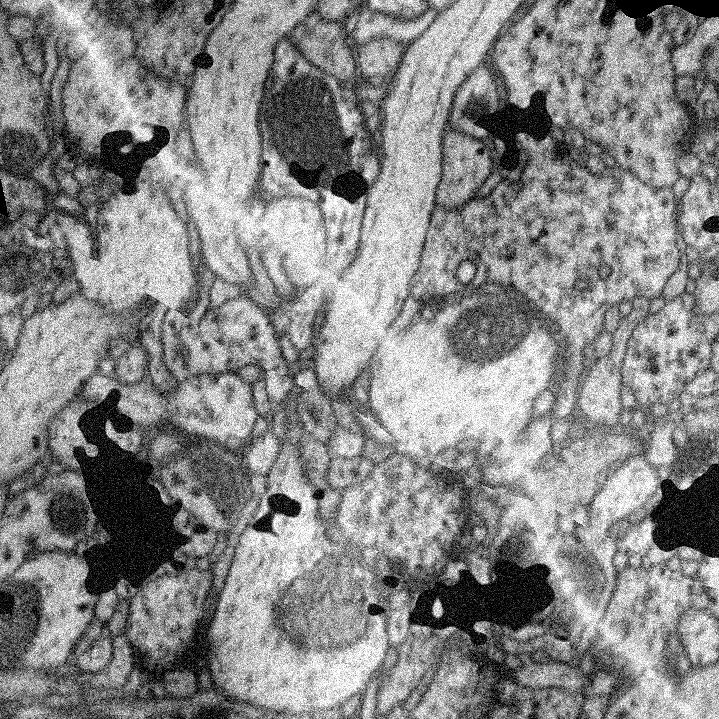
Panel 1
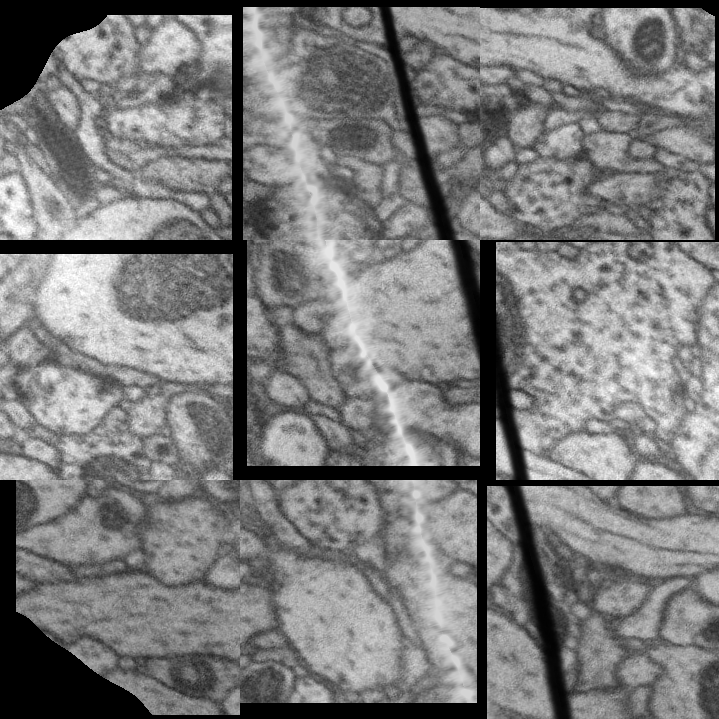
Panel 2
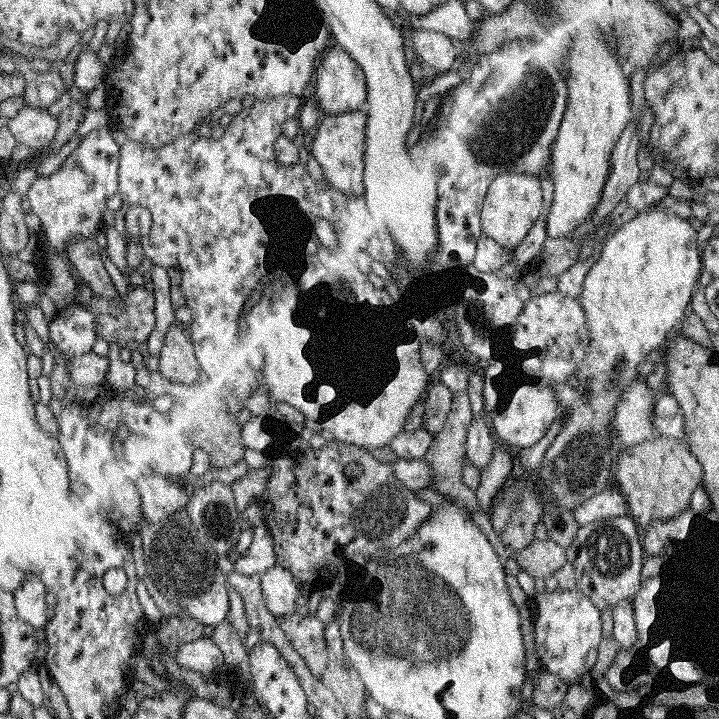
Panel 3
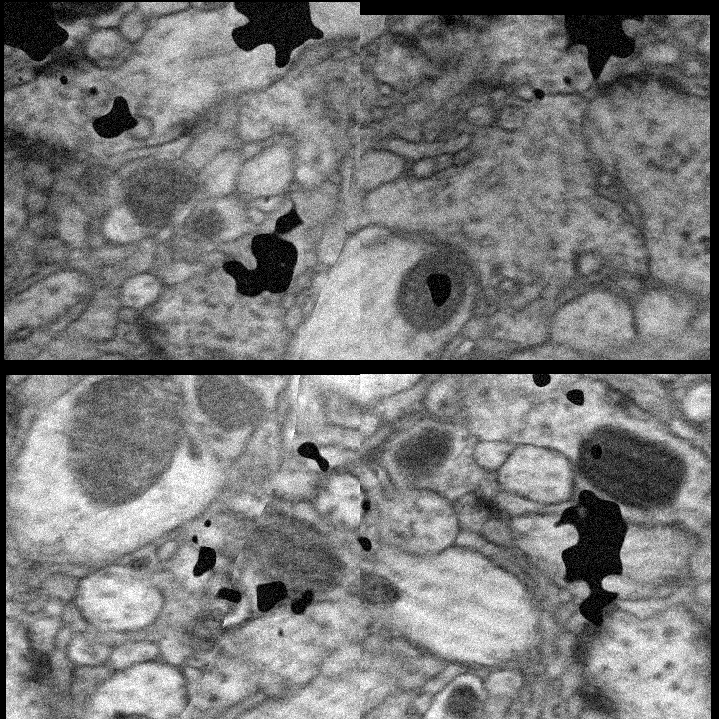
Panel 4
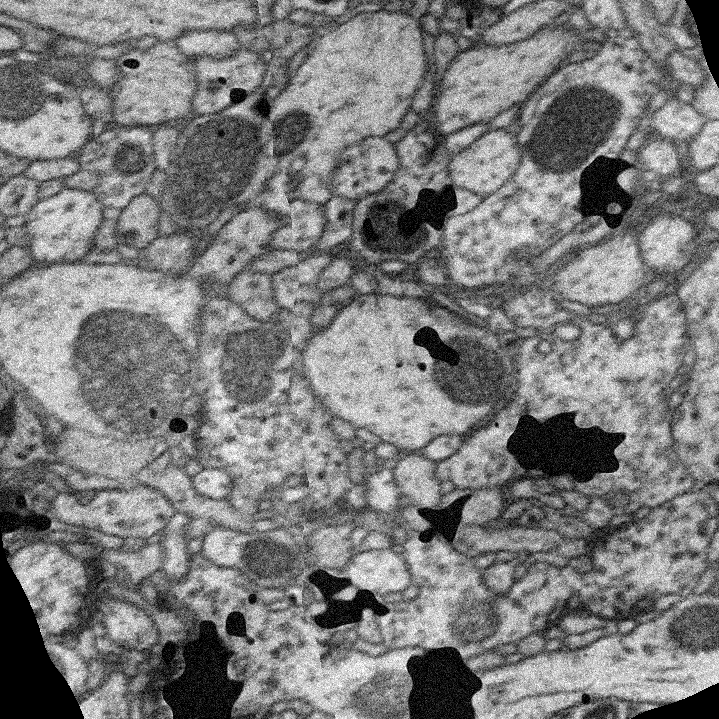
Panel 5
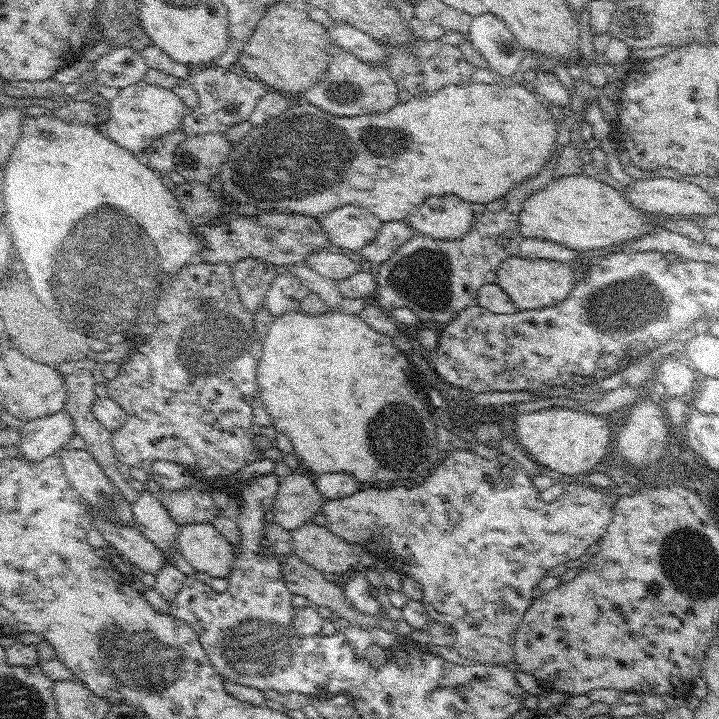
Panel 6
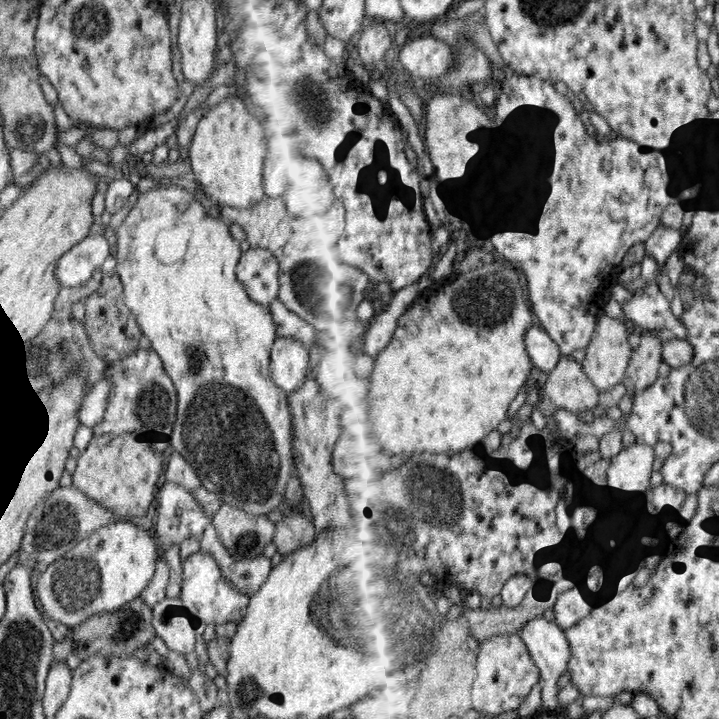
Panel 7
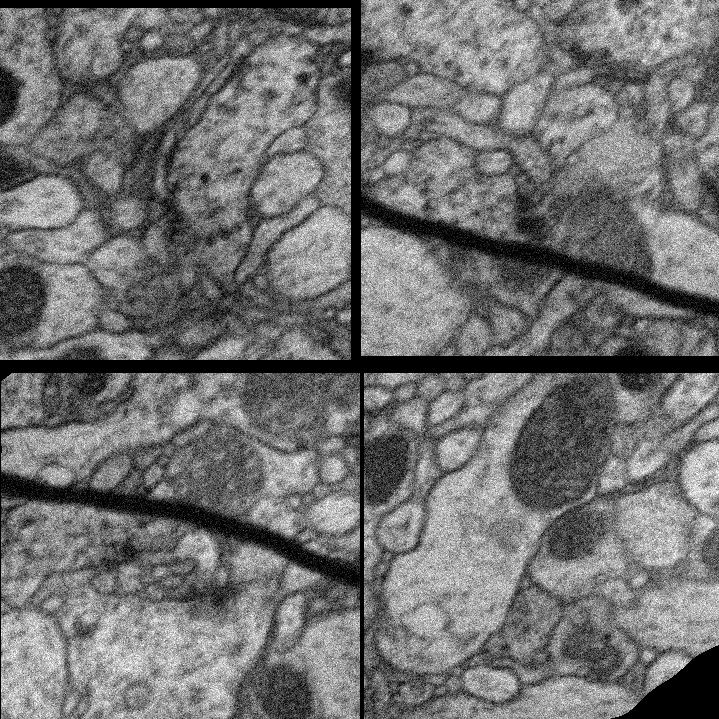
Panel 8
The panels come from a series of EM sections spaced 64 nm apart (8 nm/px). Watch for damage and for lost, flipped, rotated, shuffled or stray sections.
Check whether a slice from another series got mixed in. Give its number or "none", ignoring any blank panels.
none

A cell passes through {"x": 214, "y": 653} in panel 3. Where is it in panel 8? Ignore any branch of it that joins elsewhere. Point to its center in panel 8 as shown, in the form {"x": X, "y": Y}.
{"x": 524, "y": 106}

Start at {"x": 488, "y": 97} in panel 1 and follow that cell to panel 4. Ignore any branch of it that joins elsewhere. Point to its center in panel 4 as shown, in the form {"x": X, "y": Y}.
{"x": 661, "y": 317}

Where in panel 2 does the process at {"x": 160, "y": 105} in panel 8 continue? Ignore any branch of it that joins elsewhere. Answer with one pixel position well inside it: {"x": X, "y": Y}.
{"x": 607, "y": 460}

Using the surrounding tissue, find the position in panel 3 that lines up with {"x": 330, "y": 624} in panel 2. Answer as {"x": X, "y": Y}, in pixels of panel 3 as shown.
{"x": 649, "y": 279}

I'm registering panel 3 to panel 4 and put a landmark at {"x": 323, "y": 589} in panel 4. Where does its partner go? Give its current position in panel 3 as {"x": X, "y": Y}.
{"x": 609, "y": 443}

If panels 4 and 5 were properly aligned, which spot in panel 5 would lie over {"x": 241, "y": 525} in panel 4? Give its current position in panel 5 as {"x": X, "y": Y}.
{"x": 207, "y": 241}

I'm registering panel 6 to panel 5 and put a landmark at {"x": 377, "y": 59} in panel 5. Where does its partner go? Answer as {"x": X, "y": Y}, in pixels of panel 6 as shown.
{"x": 509, "y": 136}

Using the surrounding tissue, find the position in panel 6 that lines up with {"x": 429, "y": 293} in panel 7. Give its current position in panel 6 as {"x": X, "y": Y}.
{"x": 415, "y": 381}

